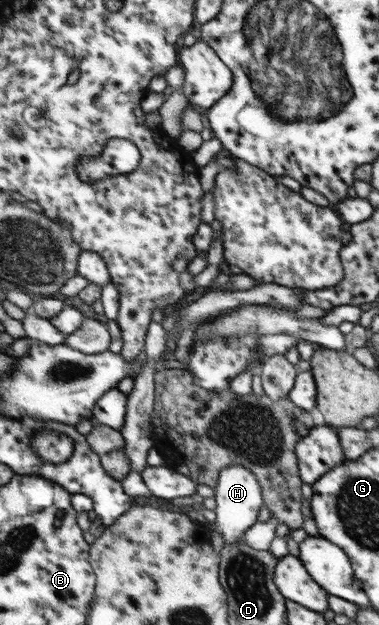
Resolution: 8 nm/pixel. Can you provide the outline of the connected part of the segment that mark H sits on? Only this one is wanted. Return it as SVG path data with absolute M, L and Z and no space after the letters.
M233 463L219 471L219 481L213 490L216 502L216 508L213 511L216 514L216 520L211 525L212 531L222 536L224 544L241 543L242 533L256 523L260 507L263 505L258 481L242 464Z

